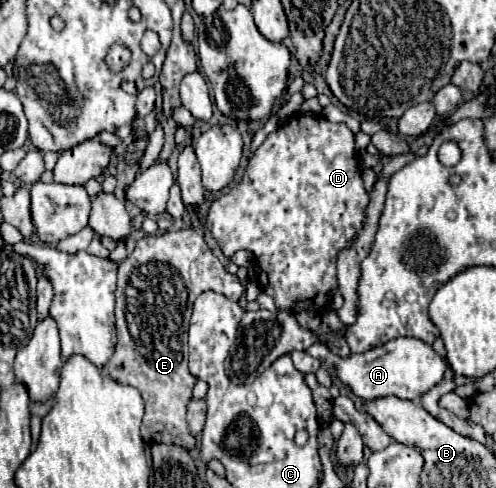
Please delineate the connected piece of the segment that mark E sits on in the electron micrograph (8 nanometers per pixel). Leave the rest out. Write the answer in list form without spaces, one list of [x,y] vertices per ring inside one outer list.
[[[194,228],[168,230],[158,236],[148,236],[136,242],[136,248],[118,268],[118,288],[116,288],[116,350],[108,364],[104,366],[112,378],[124,384],[132,384],[142,392],[146,402],[146,414],[142,420],[144,442],[164,442],[176,444],[186,450],[196,446],[196,438],[188,432],[186,424],[186,404],[192,398],[192,388],[196,378],[188,374],[188,322],[192,314],[194,300],[204,290],[216,290],[228,298],[242,298],[244,286],[236,274],[230,274],[224,264],[214,256],[204,236]]]

